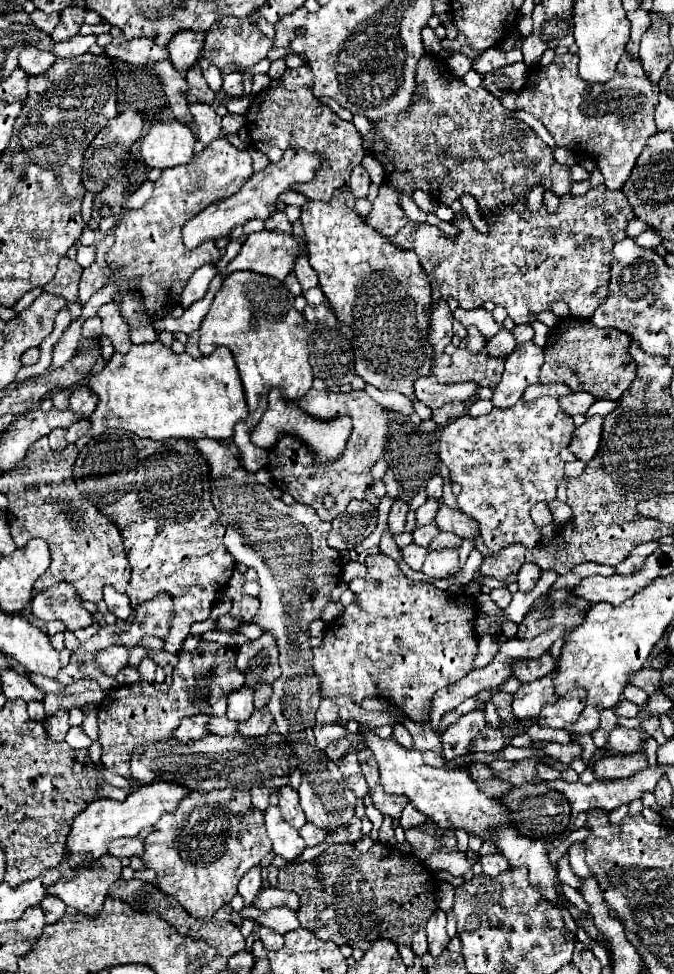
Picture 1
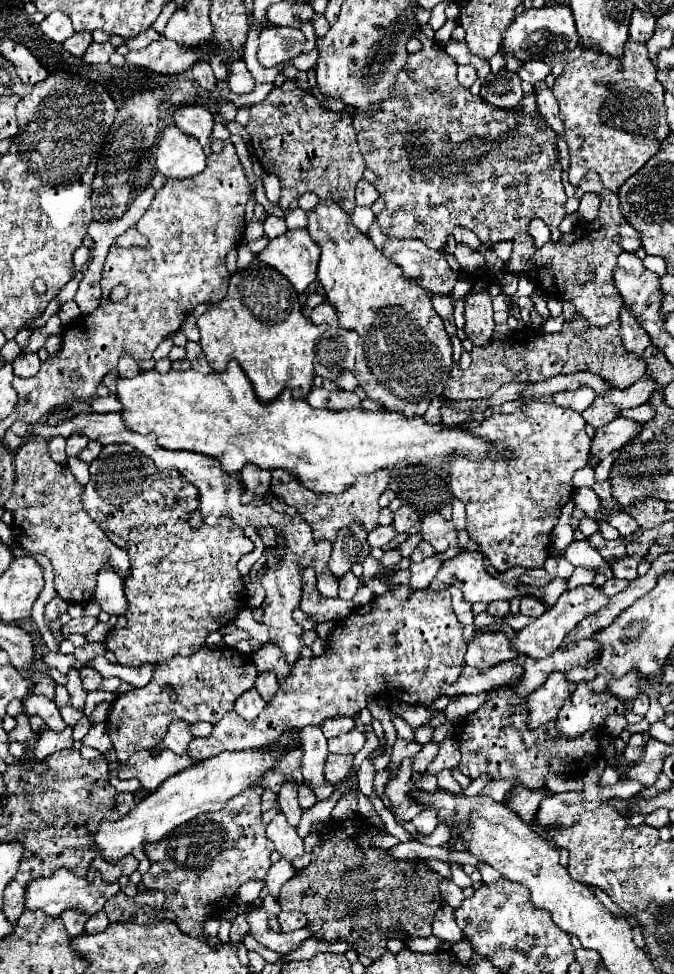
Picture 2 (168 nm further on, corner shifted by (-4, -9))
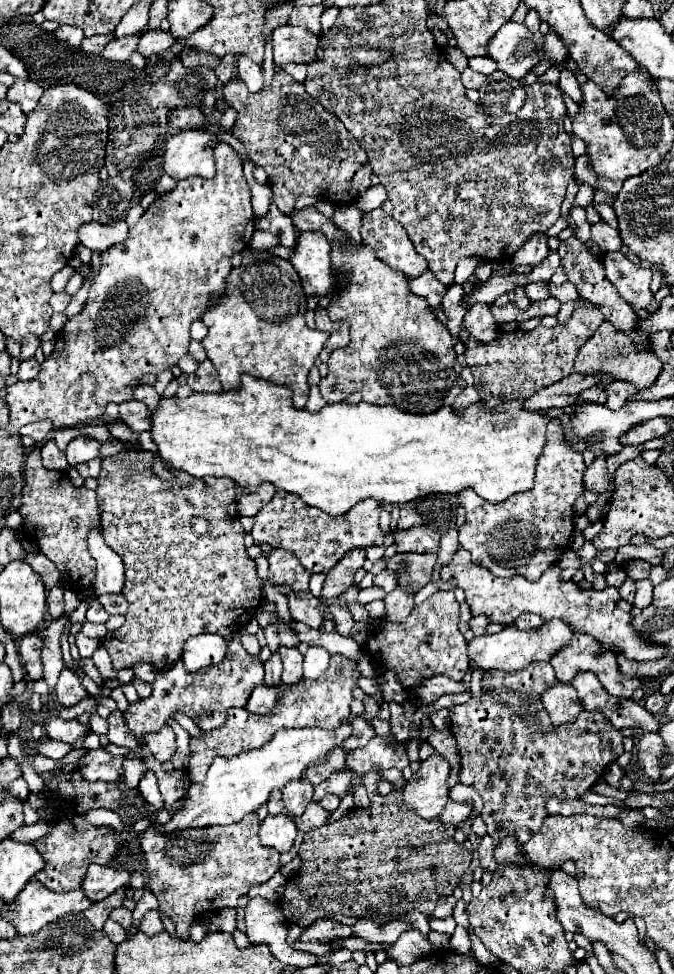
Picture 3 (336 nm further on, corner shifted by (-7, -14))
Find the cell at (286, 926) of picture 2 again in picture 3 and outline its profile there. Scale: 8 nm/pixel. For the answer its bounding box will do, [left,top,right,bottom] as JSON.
[299,918,351,942]

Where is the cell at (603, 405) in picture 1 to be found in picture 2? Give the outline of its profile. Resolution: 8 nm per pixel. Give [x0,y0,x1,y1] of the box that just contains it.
[622,405,654,423]

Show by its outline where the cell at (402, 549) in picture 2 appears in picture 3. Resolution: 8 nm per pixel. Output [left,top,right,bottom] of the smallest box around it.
[373,568,397,592]

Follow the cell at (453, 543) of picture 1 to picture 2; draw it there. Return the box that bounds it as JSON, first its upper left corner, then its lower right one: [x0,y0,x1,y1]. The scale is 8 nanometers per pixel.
[408,555,440,591]

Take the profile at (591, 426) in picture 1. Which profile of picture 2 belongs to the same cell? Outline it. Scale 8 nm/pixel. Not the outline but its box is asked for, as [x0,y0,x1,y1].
[590,417,642,459]

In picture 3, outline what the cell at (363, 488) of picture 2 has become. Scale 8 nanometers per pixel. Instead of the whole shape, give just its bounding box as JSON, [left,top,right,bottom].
[251,490,383,572]

